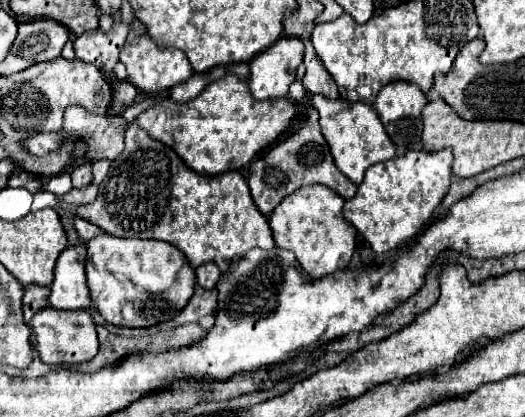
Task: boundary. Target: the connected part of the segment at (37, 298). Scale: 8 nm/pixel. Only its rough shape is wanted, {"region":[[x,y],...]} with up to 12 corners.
{"region":[[25,286],[23,314],[27,322],[47,302],[49,288]]}

